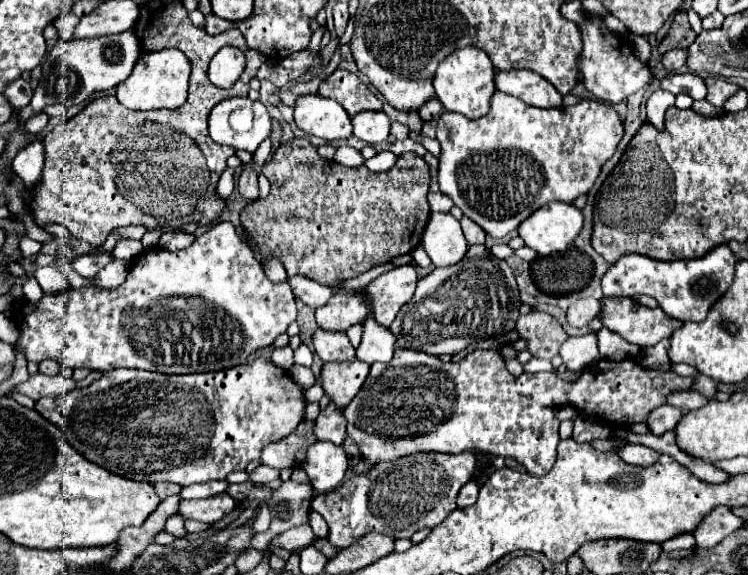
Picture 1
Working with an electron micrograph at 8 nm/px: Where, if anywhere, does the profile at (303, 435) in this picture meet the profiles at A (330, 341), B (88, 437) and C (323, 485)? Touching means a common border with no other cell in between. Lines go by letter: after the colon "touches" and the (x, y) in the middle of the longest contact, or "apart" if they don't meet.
A: apart
B: touches (280, 440)
C: touches (306, 452)

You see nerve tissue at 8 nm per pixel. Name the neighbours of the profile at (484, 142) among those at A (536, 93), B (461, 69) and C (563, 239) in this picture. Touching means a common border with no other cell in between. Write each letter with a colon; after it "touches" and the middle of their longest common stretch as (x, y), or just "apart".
A: touches (525, 102)
B: touches (472, 118)
C: touches (544, 206)

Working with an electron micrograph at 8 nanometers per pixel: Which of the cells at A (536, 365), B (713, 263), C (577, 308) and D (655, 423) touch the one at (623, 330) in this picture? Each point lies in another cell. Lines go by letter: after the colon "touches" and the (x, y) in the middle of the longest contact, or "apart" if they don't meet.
A: apart
B: touches (668, 316)
C: touches (600, 307)
D: apart

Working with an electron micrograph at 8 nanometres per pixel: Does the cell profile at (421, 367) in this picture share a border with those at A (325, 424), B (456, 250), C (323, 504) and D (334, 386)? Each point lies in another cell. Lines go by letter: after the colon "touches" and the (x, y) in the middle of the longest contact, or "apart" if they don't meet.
A: touches (346, 424)
B: apart
C: touches (425, 453)
D: touches (359, 389)

